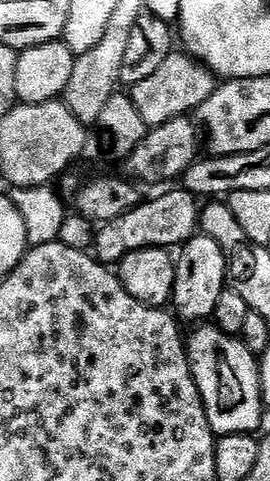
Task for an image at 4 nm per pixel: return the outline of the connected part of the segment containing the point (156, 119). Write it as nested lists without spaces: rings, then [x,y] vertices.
[[[174,51],[148,79],[131,86],[131,96],[139,115],[143,115],[146,127],[171,123],[171,119],[184,117],[200,110],[207,99],[217,90],[218,78],[195,57],[184,51]]]

